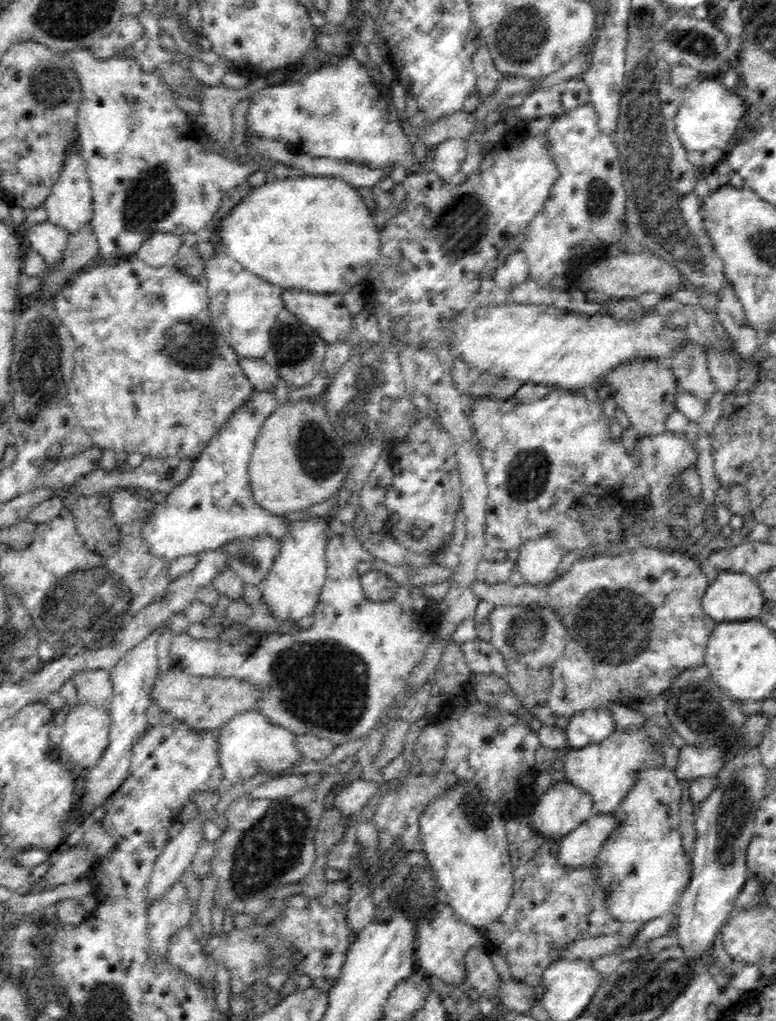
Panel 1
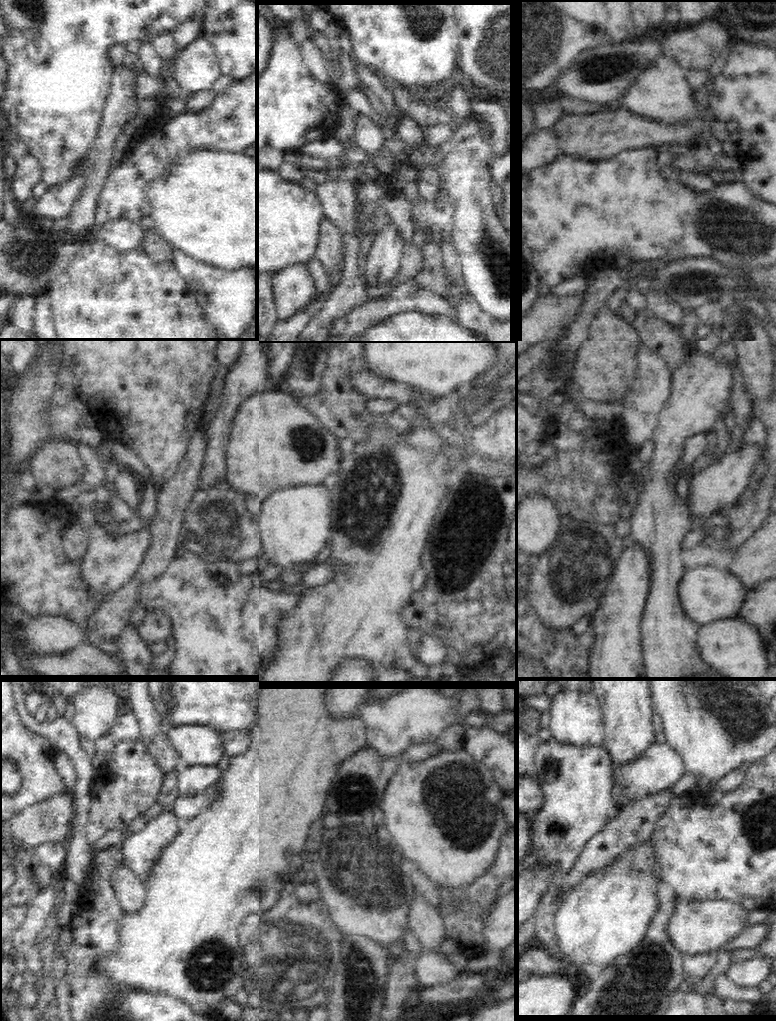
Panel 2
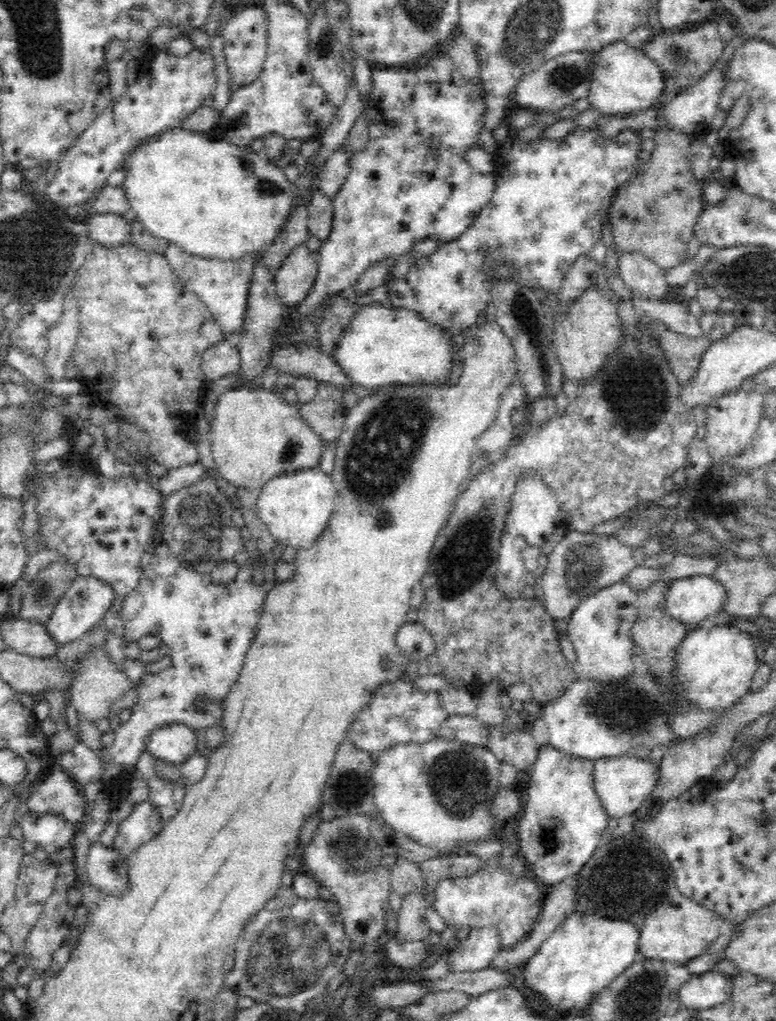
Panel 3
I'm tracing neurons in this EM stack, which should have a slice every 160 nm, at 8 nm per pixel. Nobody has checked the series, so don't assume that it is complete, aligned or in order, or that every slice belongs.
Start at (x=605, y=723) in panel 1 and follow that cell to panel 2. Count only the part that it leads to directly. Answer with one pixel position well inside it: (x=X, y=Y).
(x=577, y=719)

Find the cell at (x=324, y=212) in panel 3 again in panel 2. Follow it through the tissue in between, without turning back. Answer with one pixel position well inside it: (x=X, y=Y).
(x=328, y=240)

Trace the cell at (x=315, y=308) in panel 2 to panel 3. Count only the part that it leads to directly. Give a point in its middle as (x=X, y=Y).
(x=413, y=181)

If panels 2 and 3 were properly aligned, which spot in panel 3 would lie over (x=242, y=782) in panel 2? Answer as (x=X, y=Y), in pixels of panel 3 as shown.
(x=241, y=781)

